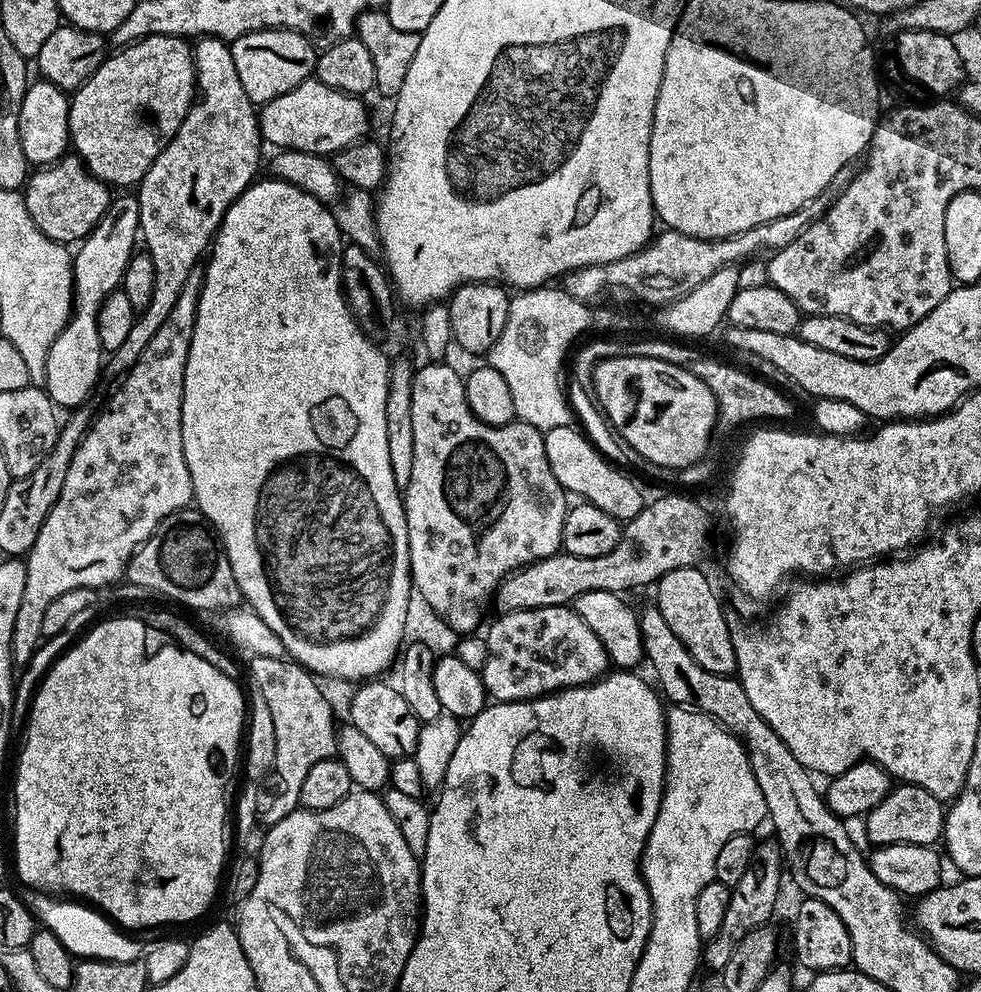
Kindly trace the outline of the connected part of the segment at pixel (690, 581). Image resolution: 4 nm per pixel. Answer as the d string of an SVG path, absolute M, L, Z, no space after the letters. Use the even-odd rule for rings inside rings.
M699 567L670 570L655 585L655 607L659 608L666 626L678 634L678 642L690 650L694 662L719 676L730 676L736 672L736 655L732 641L732 628L720 609L720 600L712 589L712 584L700 573Z

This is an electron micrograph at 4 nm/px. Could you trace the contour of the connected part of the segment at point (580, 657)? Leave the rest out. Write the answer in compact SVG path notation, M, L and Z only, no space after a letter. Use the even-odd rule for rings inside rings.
M571 607L527 608L495 618L486 631L488 657L482 670L484 691L493 701L539 700L565 688L583 688L609 671L604 643Z

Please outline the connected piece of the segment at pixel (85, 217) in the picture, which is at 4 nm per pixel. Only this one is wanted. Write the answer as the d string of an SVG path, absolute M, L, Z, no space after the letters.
M65 154L54 164L37 167L22 189L26 210L30 210L34 226L38 226L46 238L65 246L83 241L96 229L114 199L113 193L108 192L111 192L109 185L92 175L83 160L75 154Z

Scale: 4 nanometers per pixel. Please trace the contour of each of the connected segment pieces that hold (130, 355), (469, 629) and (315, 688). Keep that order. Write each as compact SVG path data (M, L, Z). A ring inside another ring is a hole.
M205 36L194 44L196 57L196 91L198 95L192 101L192 108L186 114L182 126L174 134L171 142L154 158L150 170L140 179L135 200L140 204L140 230L143 247L150 254L150 262L154 262L154 291L150 294L150 306L138 313L134 326L130 326L129 336L123 340L118 350L110 353L106 360L106 368L117 374L123 374L142 358L142 350L154 338L154 333L161 328L162 322L170 318L170 310L178 303L178 294L186 286L186 278L197 271L196 263L205 259L210 245L216 239L216 231L224 220L226 210L257 179L256 171L260 168L260 121L257 105L246 94L242 82L238 78L238 70L234 67L232 49L217 36Z
M424 362L420 369L413 371L412 397L408 400L407 419L414 422L414 462L410 466L410 482L403 485L402 499L404 502L404 517L408 523L408 549L410 550L410 570L412 571L412 587L422 592L430 606L444 619L455 632L472 634L483 618L484 612L480 607L493 599L496 587L512 572L533 564L547 556L554 556L562 548L562 526L566 522L566 514L570 507L569 497L551 472L550 462L547 461L545 433L532 425L527 419L517 418L508 424L487 424L479 420L470 410L464 393L464 380L448 362Z
M252 656L252 665L246 668L252 677L250 684L262 690L266 703L270 706L271 717L274 718L275 745L277 746L274 777L276 789L262 796L262 807L259 809L259 819L265 820L265 825L276 824L286 814L297 811L300 803L300 787L306 779L310 766L317 762L331 760L336 756L336 733L338 723L332 717L332 704L324 697L319 688L317 677L307 670L284 665L285 657Z

